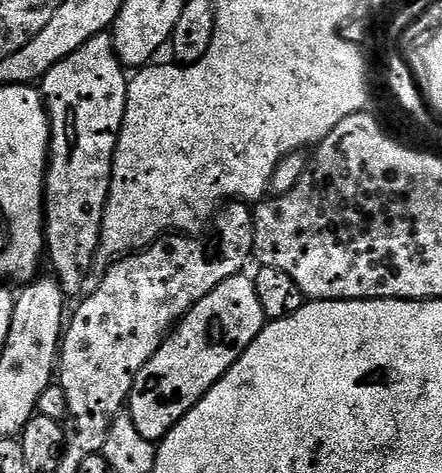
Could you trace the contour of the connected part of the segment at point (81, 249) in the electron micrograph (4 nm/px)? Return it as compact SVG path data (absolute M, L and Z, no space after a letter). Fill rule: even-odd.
M108 33L90 37L90 41L42 76L42 94L52 125L48 176L44 182L44 242L47 262L52 262L54 278L68 297L81 294L92 262L98 259L102 217L126 109L128 80Z

